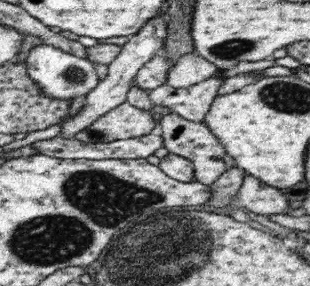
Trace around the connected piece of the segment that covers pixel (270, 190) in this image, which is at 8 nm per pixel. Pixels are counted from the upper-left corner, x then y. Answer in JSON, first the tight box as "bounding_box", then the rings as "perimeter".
{"bounding_box":[237,174,293,216],"perimeter":[[[247,174],[239,188],[237,199],[243,210],[259,216],[291,216],[293,209],[286,192],[263,183],[259,178]]]}

